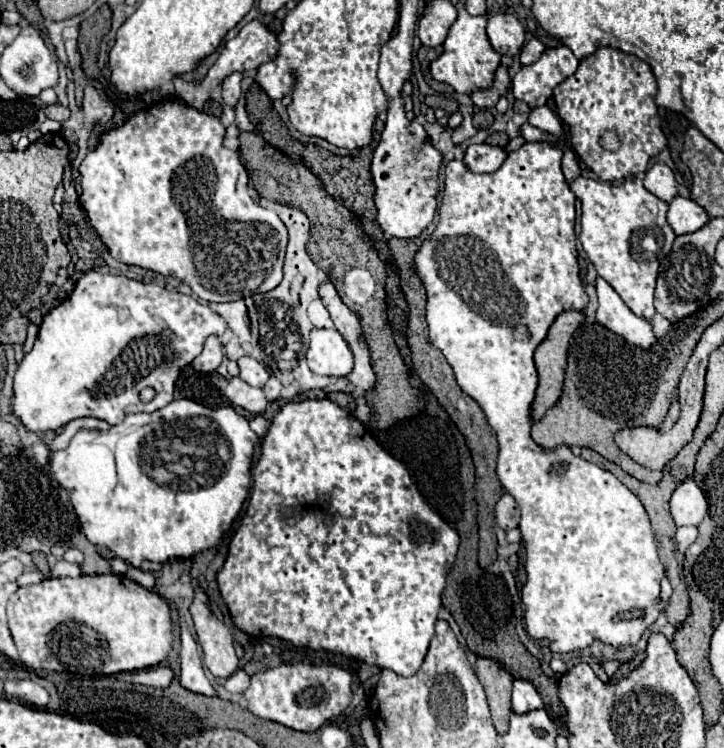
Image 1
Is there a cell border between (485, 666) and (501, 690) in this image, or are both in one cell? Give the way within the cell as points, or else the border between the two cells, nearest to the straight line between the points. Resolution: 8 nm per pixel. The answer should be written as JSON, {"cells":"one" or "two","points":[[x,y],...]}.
{"cells":"one","points":[[490,680]]}

